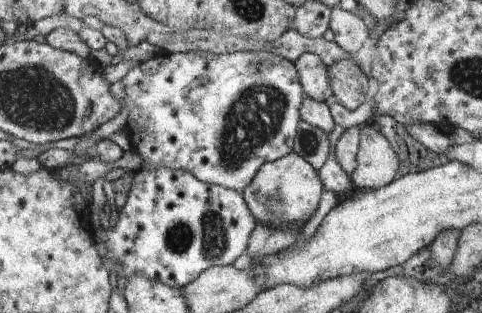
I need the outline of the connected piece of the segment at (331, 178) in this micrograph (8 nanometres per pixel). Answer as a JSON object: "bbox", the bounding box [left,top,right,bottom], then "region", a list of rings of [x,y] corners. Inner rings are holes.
{"bbox":[318,125,353,193],"region":[[[335,125],[334,129],[330,133],[330,155],[326,163],[324,163],[322,169],[319,169],[318,173],[321,173],[322,185],[334,193],[346,193],[348,189],[353,188],[353,178],[349,176],[342,169],[340,162],[335,155],[336,143],[343,135],[344,131],[340,125]]]}

